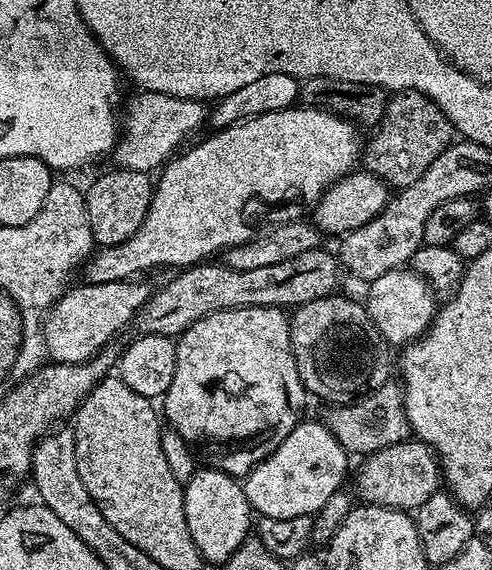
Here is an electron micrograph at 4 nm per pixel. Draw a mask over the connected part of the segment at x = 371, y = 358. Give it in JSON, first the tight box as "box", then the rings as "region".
{"box":[289,295,391,406],"region":[[[341,295],[324,296],[315,302],[299,304],[292,309],[289,316],[289,337],[299,378],[310,397],[318,396],[319,399],[326,400],[326,405],[329,406],[350,404],[358,396],[374,392],[391,378],[389,372],[391,345],[381,337],[379,330],[375,330],[375,322],[371,322],[364,303],[357,301],[356,304],[355,301]]]}

